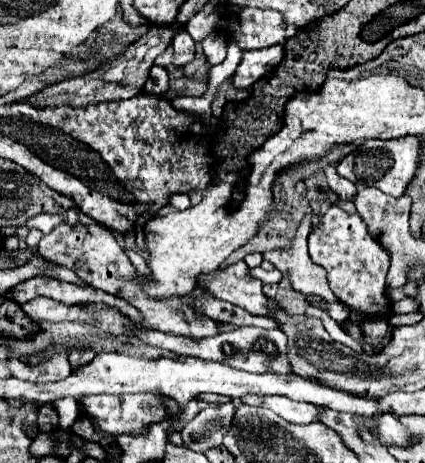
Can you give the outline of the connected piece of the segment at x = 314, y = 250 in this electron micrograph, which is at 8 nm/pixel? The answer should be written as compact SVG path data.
M332 202L320 220L320 226L308 236L308 250L310 258L326 268L330 288L342 304L366 314L368 318L390 318L390 300L386 296L386 274L390 268L390 258L380 248L380 244L370 238L360 216L352 218L336 202Z

